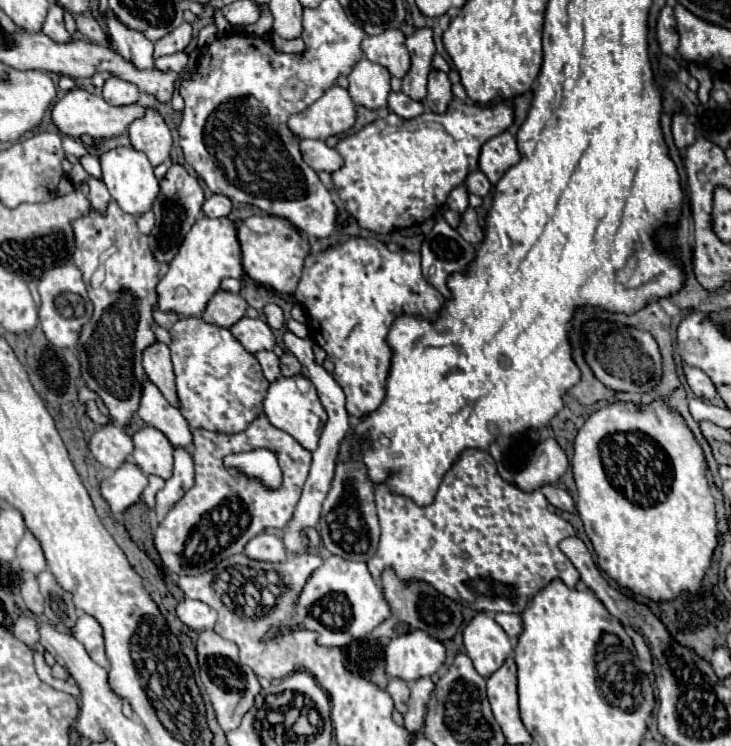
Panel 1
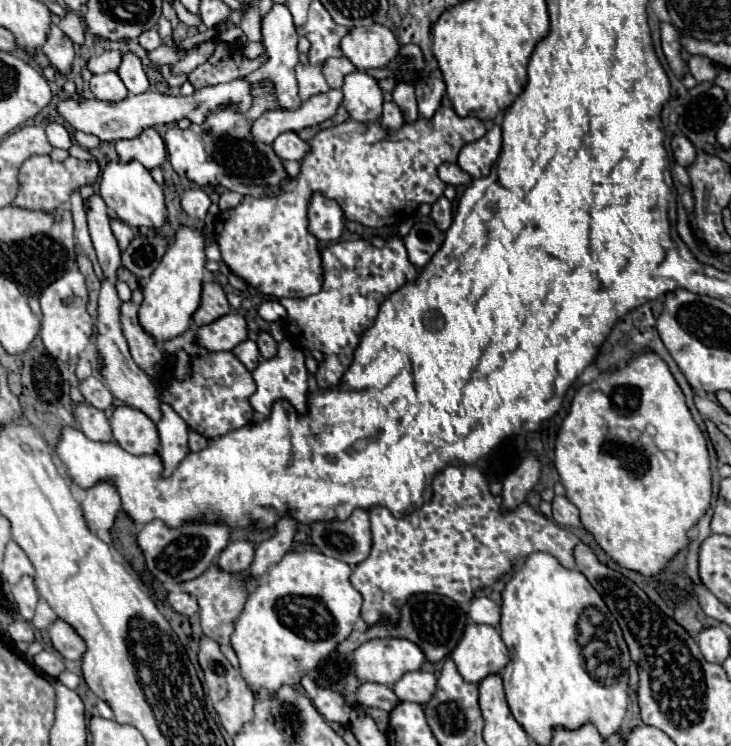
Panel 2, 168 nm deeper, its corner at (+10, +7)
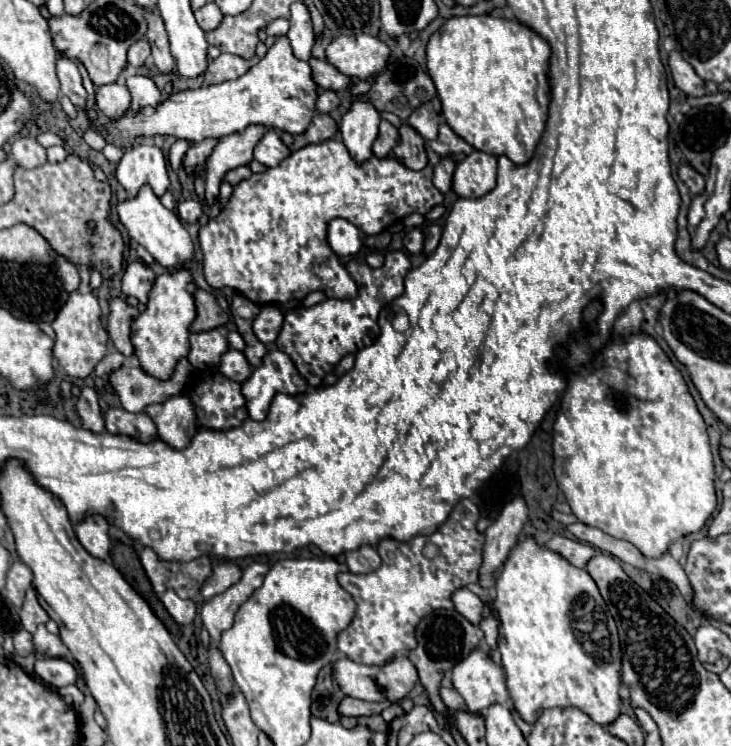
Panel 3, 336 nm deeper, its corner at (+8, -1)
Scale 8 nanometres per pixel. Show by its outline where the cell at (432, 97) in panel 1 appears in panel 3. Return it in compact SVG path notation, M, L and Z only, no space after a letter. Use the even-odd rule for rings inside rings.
M425 102L413 110L413 114L407 118L407 124L411 124L425 140L433 140L439 128L439 114L433 110L431 102Z

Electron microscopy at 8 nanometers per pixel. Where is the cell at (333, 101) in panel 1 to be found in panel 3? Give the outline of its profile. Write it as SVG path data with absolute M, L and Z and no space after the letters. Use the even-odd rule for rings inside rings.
M251 124L243 132L235 132L235 134L219 138L219 144L209 156L207 170L205 170L205 190L207 190L205 198L209 206L215 204L223 174L241 164L249 164L253 160L255 146L261 142L263 134L269 130L275 130L275 128Z

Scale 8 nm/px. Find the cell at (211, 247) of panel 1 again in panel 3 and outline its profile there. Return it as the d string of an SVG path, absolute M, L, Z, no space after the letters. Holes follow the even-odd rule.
M185 268L157 276L149 292L147 310L139 314L139 318L131 326L131 342L135 346L135 356L141 362L141 368L155 378L169 378L177 360L189 354L189 328L197 316L195 298L189 292L191 284L191 272Z

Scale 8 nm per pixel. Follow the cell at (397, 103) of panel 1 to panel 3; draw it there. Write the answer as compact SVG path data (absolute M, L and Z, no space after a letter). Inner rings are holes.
M381 120L381 126L379 126L379 136L373 144L373 154L375 156L387 156L393 152L393 148L397 146L397 140L399 140L399 132L397 128L387 122L387 120Z

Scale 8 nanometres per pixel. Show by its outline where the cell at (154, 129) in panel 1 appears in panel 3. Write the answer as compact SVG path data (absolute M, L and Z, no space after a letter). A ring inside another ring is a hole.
M145 142L125 150L117 164L117 180L129 196L135 196L143 184L149 184L153 192L161 196L169 188L167 162L161 148Z

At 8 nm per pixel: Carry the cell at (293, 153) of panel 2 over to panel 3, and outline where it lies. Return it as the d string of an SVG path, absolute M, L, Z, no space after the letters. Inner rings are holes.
M265 132L263 140L255 148L255 160L259 160L261 164L265 164L269 168L279 166L289 154L291 154L291 150L283 144L283 140L279 138L277 132Z

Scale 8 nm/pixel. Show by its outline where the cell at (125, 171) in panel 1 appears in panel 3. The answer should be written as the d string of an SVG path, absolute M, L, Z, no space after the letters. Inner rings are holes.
M143 184L141 190L137 192L137 196L121 200L117 204L117 214L119 214L121 224L127 228L129 236L135 242L139 242L141 246L145 246L161 266L175 268L193 258L193 242L189 238L189 232L183 228L183 224L175 216L175 212L167 210L161 204L161 200L155 196L155 192L151 190L149 184Z

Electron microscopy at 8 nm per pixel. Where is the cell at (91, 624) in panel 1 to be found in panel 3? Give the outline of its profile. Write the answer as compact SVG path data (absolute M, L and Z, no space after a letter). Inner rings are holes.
M43 624L37 628L37 632L33 634L33 644L41 654L53 656L53 658L63 658L73 662L71 652L65 648L65 644L61 642L61 638L57 634L51 634Z

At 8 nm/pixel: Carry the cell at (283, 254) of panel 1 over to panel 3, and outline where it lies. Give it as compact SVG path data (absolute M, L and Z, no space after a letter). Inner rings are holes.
M447 124L439 126L437 140L425 142L427 166L423 170L409 170L395 156L377 158L375 154L359 164L351 158L343 140L331 138L319 144L307 144L293 152L277 168L267 168L261 174L253 174L233 190L229 204L199 230L199 244L205 256L205 280L213 288L231 286L239 294L247 296L255 304L283 304L289 300L303 300L311 292L323 292L327 298L355 298L357 286L343 266L337 266L335 252L327 246L327 222L333 218L345 218L365 234L381 234L393 222L419 212L427 214L433 206L443 202L443 194L433 186L431 162L437 158L451 158L455 164L465 160L473 146L457 136Z

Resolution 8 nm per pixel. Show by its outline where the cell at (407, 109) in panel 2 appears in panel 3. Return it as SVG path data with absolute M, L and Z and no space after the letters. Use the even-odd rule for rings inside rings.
M401 122L399 126L399 146L393 150L393 154L407 164L407 168L411 170L419 170L425 168L427 164L427 156L425 156L425 140L419 136L417 130L413 130L407 122Z

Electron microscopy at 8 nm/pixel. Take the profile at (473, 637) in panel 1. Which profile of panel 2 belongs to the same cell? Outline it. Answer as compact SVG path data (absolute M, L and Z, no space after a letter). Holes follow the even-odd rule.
M467 624L451 658L465 682L479 684L485 676L501 674L509 662L509 652L493 626Z

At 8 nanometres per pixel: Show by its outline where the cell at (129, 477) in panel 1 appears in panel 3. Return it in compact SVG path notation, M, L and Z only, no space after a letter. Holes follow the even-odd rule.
M99 514L87 516L85 520L79 522L75 532L77 532L79 542L85 546L89 554L101 560L109 558L111 540L109 540L109 522L105 516L99 516Z

